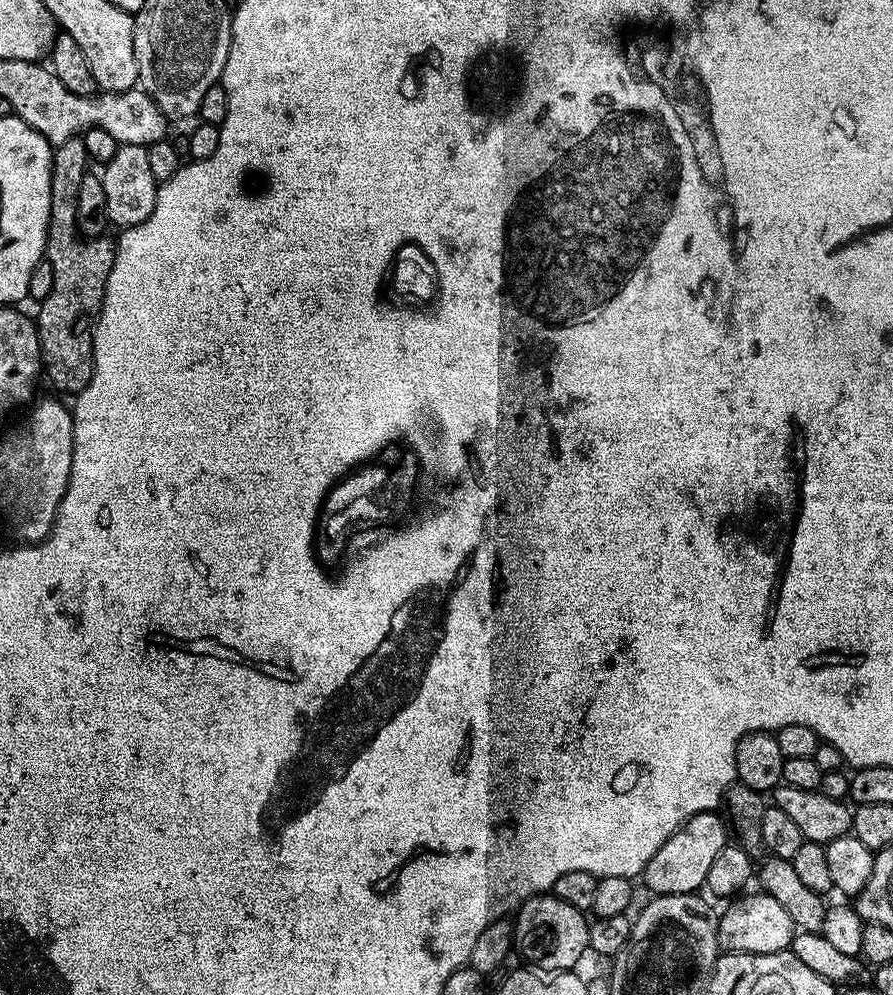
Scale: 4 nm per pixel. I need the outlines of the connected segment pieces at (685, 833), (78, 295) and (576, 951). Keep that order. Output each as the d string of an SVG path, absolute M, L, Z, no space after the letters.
M715 811L694 814L685 824L680 825L673 836L662 842L662 850L658 850L658 854L654 854L654 858L650 858L644 867L642 881L649 888L649 893L657 896L699 893L706 885L706 874L714 863L714 857L729 840L730 829L723 815Z
M79 135L55 145L50 174L50 222L46 249L46 259L54 270L54 286L50 286L48 297L39 301L40 313L34 316L43 375L58 391L71 394L79 394L92 381L96 369L92 334L100 318L106 282L116 257L115 243L111 239L108 241L107 235L85 238L76 228L78 190L82 187L82 178L89 175L88 167L90 161L86 146Z
M541 894L524 901L514 916L514 948L521 952L529 960L531 967L536 970L543 970L548 974L555 974L565 970L575 969L576 963L583 958L584 952L589 951L588 930L589 917L579 912L570 902L562 902L557 896Z

